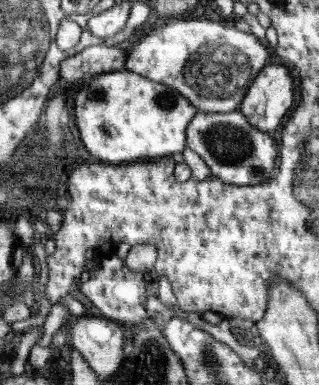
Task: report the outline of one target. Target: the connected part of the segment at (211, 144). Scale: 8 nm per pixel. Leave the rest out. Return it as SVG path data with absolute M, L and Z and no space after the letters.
M241 111L202 112L194 116L188 128L190 149L205 161L211 176L230 185L251 186L265 183L277 171L276 158L280 155L280 144L270 135L261 133L250 125Z

